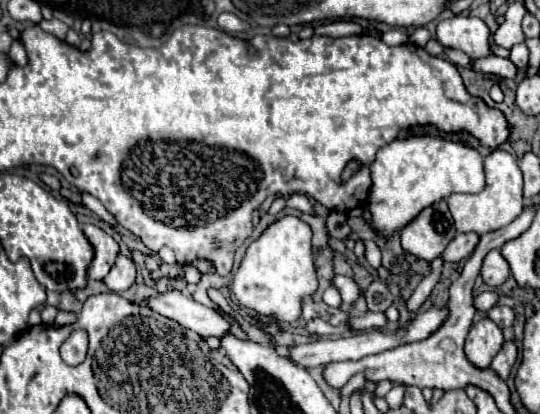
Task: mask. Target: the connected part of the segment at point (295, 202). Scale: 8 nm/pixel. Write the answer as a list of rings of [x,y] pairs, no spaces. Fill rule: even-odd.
[[[292,194],[292,196],[288,196],[288,198],[286,198],[286,204],[288,204],[290,208],[300,210],[300,212],[314,212],[312,204],[308,202],[308,198],[306,198],[304,194]]]

